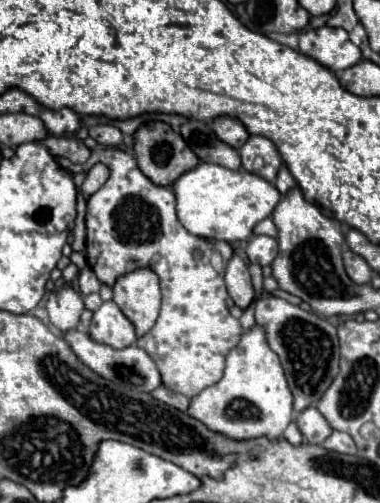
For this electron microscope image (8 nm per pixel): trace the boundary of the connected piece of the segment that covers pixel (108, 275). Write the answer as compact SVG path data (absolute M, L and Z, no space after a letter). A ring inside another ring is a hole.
M96 147L84 165L70 165L66 159L56 161L66 169L74 169L74 173L88 171L96 163L104 163L110 169L106 185L88 199L88 265L98 279L110 287L122 273L138 267L150 267L158 273L162 287L160 315L154 327L140 337L136 345L156 363L162 385L186 397L194 397L194 393L200 393L206 385L214 385L214 381L222 377L226 353L238 345L238 337L242 335L240 321L234 319L226 307L228 291L224 271L226 261L232 257L232 247L226 241L212 241L188 233L176 217L174 191L154 185L126 151L117 147ZM142 189L148 193L140 195Z

